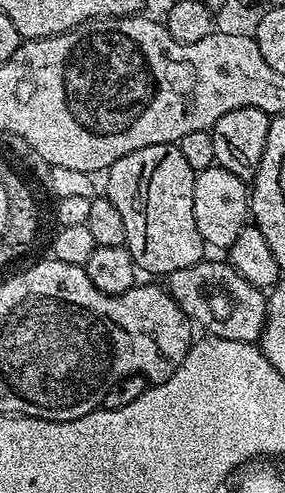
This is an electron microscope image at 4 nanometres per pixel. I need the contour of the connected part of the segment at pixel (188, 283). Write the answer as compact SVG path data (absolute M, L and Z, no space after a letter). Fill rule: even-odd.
M202 259L191 267L179 267L164 278L164 288L169 290L171 299L179 303L194 326L205 328L211 337L235 339L250 343L260 342L265 329L266 294L253 285L228 260L209 261Z

